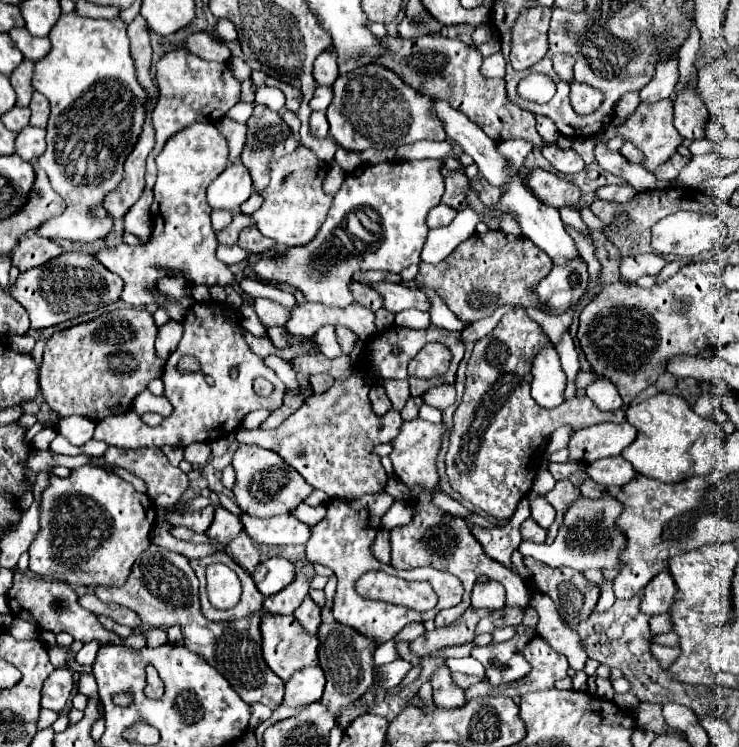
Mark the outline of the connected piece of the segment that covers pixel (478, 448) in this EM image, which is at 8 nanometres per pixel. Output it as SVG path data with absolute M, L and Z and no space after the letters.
M523 308L509 310L491 334L475 342L467 366L465 394L453 414L445 458L449 484L477 510L501 522L509 522L519 500L529 494L541 468L543 452L557 428L571 426L581 430L601 422L627 422L625 410L603 412L587 396L575 396L553 410L541 408L529 394L531 362L549 344L549 336Z

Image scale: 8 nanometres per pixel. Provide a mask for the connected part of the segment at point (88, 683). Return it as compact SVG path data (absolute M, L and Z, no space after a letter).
M81 672L77 686L79 686L79 692L85 694L85 696L95 696L97 694L97 684L95 684L95 678L91 676L91 672Z

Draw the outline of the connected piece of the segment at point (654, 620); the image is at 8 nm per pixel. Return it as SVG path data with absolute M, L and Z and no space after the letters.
M657 614L657 616L651 616L649 620L649 626L651 626L651 634L653 636L659 636L659 634L667 634L673 630L673 622L671 622L671 614Z

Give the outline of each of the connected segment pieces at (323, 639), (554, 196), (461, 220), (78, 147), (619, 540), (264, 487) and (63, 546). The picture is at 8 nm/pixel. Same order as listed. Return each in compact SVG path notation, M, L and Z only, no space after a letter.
M335 620L329 622L329 626L319 626L317 636L319 636L319 666L323 668L327 678L321 704L333 710L333 714L337 714L337 710L343 704L349 704L367 692L373 676L373 664L375 664L373 652L377 648L377 640L367 638L365 634L351 630L349 626L339 624Z
M543 168L529 170L523 180L525 180L525 186L533 194L537 194L537 198L541 198L543 204L553 206L553 208L573 206L581 198L581 190L575 184L571 184Z
M461 210L457 214L457 218L449 226L429 230L429 238L427 238L427 242L423 246L423 254L421 254L423 262L437 264L443 258L447 258L455 250L455 246L459 246L465 238L469 238L471 234L475 234L475 226L481 220L485 224L489 224L491 230L497 230L499 228L497 220L491 220L487 216L479 216L477 212Z
M75 12L61 14L55 22L53 30L49 32L51 40L51 52L35 62L33 72L33 88L41 92L49 104L51 114L47 122L47 150L37 158L37 166L45 170L45 174L51 180L51 186L61 198L67 202L67 210L57 216L49 218L49 222L43 222L35 234L41 238L65 238L71 242L95 242L99 238L105 238L111 230L111 218L89 218L87 210L95 204L101 204L103 196L117 186L123 174L123 162L127 154L133 150L137 136L141 132L143 124L143 102L145 92L135 80L135 66L129 54L129 38L125 32L125 24L121 18L113 20L93 20L83 18Z
M603 494L595 500L579 496L563 514L563 522L559 526L559 534L553 544L521 544L519 552L523 556L531 556L535 560L545 562L551 568L573 568L579 572L585 570L619 570L621 556L627 544L627 538L621 528L617 528L617 518L621 516L623 506L617 502L613 494Z
M241 444L233 456L233 468L237 474L237 482L233 488L235 502L249 516L271 518L277 514L287 514L313 492L313 486L309 486L305 482L305 478L297 470L293 470L283 458L279 458L275 452L263 450L259 446Z
M83 466L71 470L69 478L59 478L49 474L49 486L41 494L39 502L39 532L29 546L29 568L45 580L67 582L69 586L121 586L131 574L137 556L151 544L149 532L155 522L155 514L147 514L145 494L135 492L135 488L123 478L105 472L101 468Z

